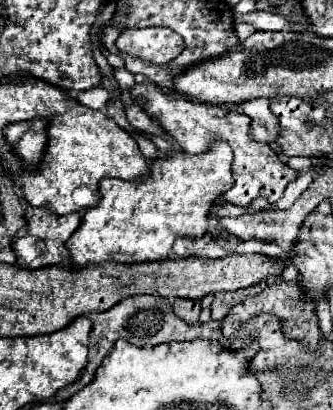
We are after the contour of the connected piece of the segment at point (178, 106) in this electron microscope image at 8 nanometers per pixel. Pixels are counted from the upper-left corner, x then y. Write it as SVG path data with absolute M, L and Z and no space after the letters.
M135 84L131 88L133 98L143 98L145 106L143 110L153 116L165 132L169 132L177 144L183 148L185 154L203 154L211 148L213 142L223 140L231 144L233 148L233 186L221 196L223 200L237 204L237 206L249 206L251 200L265 196L271 204L275 204L281 196L283 190L289 182L297 178L297 172L291 170L267 144L257 142L251 136L251 120L245 114L239 114L235 110L227 110L223 106L213 106L213 104L199 104L185 100L175 94L165 94L153 86L147 84Z

